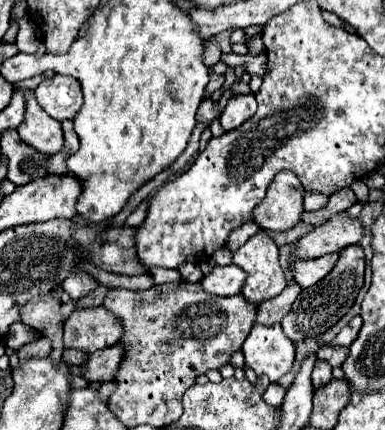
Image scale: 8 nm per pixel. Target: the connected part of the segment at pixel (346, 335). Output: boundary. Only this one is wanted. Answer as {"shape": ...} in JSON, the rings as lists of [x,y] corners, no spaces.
{"shape":[[[356,315],[356,317],[354,317],[338,335],[336,335],[336,339],[332,341],[332,345],[346,345],[346,347],[348,347],[348,345],[356,339],[360,327],[362,327],[362,317]]]}

